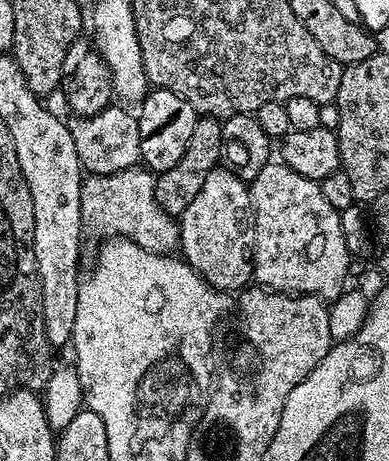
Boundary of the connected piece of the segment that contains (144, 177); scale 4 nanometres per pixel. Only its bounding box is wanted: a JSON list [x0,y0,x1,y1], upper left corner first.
[81,166,181,254]

